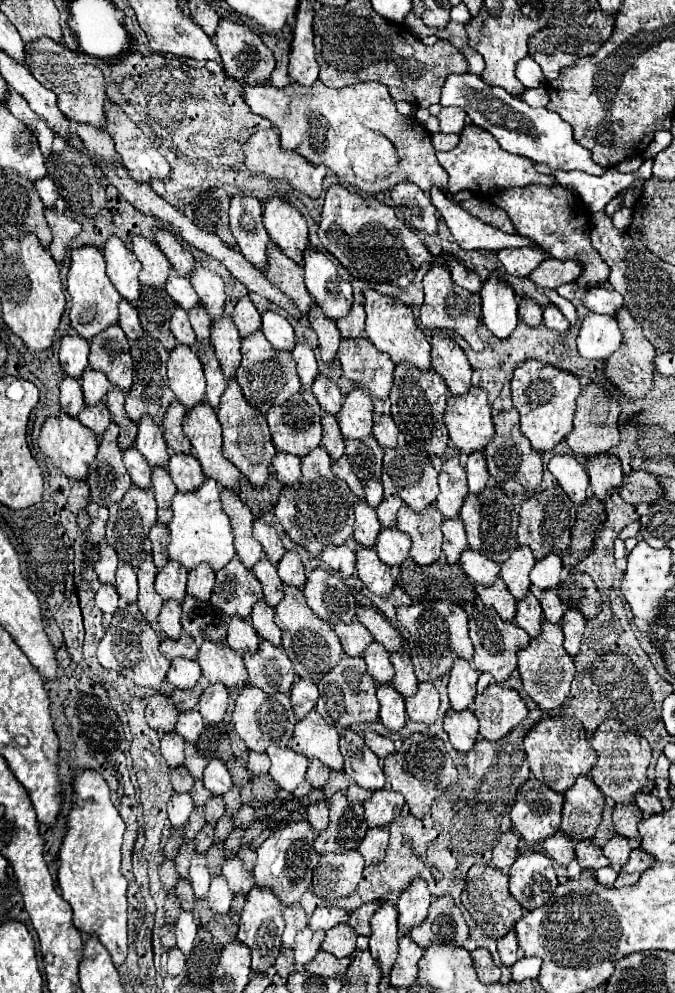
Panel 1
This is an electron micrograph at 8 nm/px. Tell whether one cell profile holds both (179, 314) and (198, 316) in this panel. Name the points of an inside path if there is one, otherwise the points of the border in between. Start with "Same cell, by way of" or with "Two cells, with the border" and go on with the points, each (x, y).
Two cells, with the border (188, 313), (190, 324), (192, 325), (193, 331), (196, 333), (197, 336), (197, 345)

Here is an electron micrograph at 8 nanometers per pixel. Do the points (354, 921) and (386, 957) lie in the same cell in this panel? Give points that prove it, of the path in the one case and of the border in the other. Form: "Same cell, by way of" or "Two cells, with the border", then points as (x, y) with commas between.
Two cells, with the border (370, 937), (372, 933), (372, 927), (370, 924), (372, 916), (376, 913), (376, 910), (380, 908), (382, 902)

